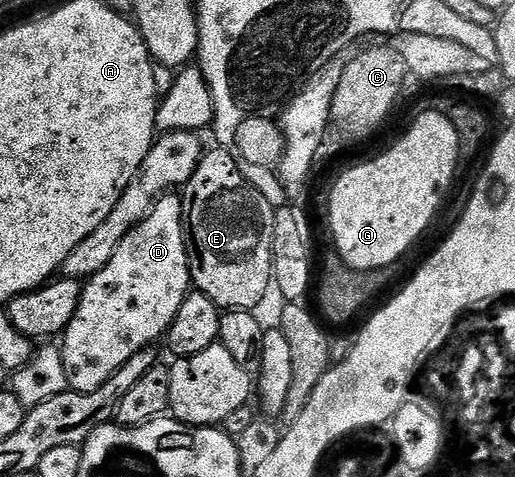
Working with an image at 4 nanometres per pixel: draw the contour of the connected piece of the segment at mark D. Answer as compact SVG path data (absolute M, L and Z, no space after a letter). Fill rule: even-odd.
M165 194L152 211L122 238L114 258L83 285L78 310L62 334L66 378L73 392L93 392L138 350L155 345L188 297L192 275L184 241L184 205L176 194Z

